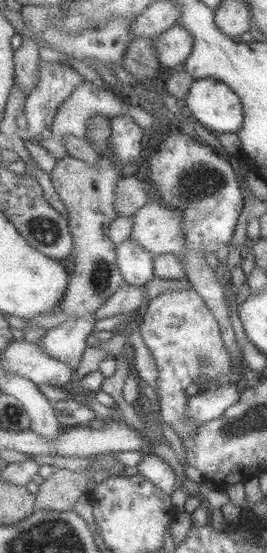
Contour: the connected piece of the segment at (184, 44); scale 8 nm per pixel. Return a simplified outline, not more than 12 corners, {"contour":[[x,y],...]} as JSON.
{"contour":[[180,24],[154,36],[161,65],[185,65],[193,35]]}

